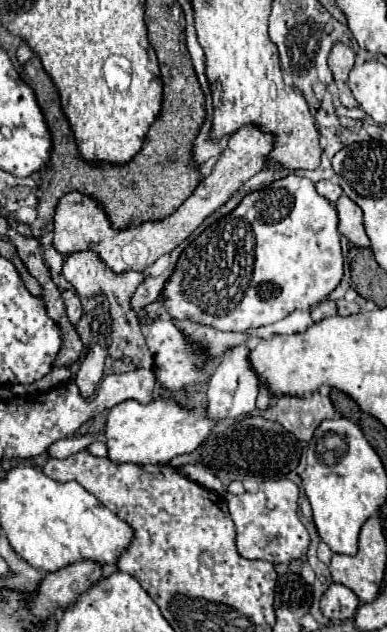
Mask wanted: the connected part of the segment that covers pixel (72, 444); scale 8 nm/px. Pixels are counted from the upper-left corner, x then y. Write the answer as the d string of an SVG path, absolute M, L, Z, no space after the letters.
M84 434L84 436L74 436L74 438L58 440L56 444L50 446L48 454L54 456L54 458L68 458L68 456L88 448L94 442L94 438L96 438L96 434Z

